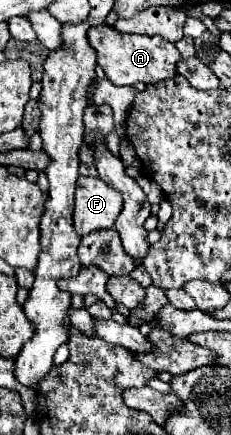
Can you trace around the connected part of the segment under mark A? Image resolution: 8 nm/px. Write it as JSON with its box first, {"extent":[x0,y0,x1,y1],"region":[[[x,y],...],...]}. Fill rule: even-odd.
{"extent":[87,25,181,85],"region":[[[109,25],[91,27],[87,31],[87,37],[93,49],[97,51],[97,63],[115,85],[135,85],[139,81],[149,85],[149,83],[173,79],[173,75],[177,75],[177,61],[181,59],[181,55],[173,43],[161,37],[125,35],[115,31],[115,27],[109,27]]]}

